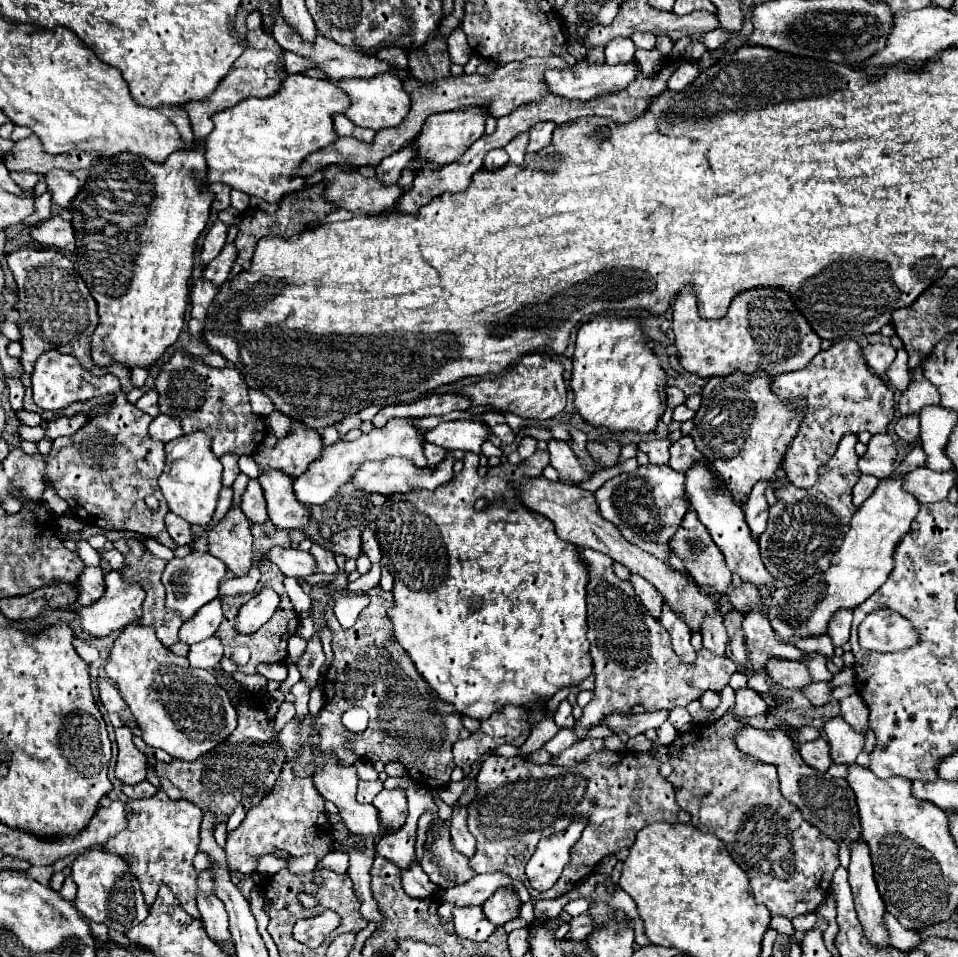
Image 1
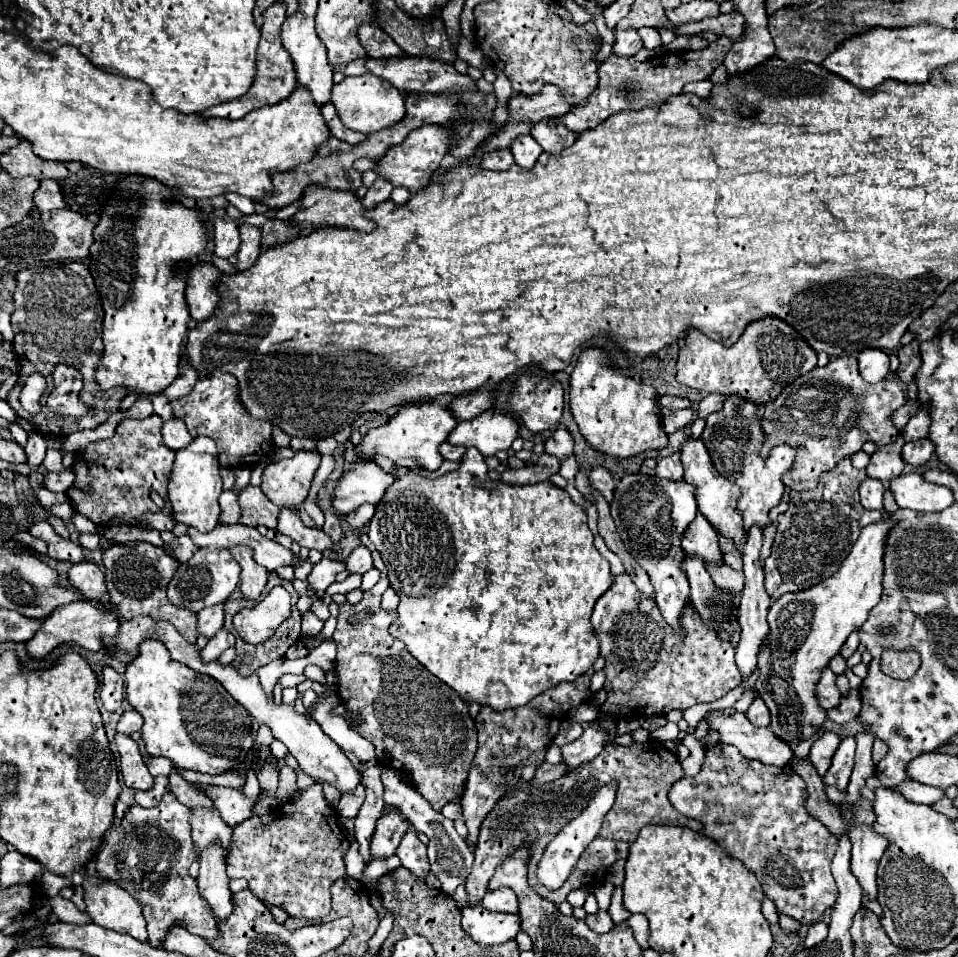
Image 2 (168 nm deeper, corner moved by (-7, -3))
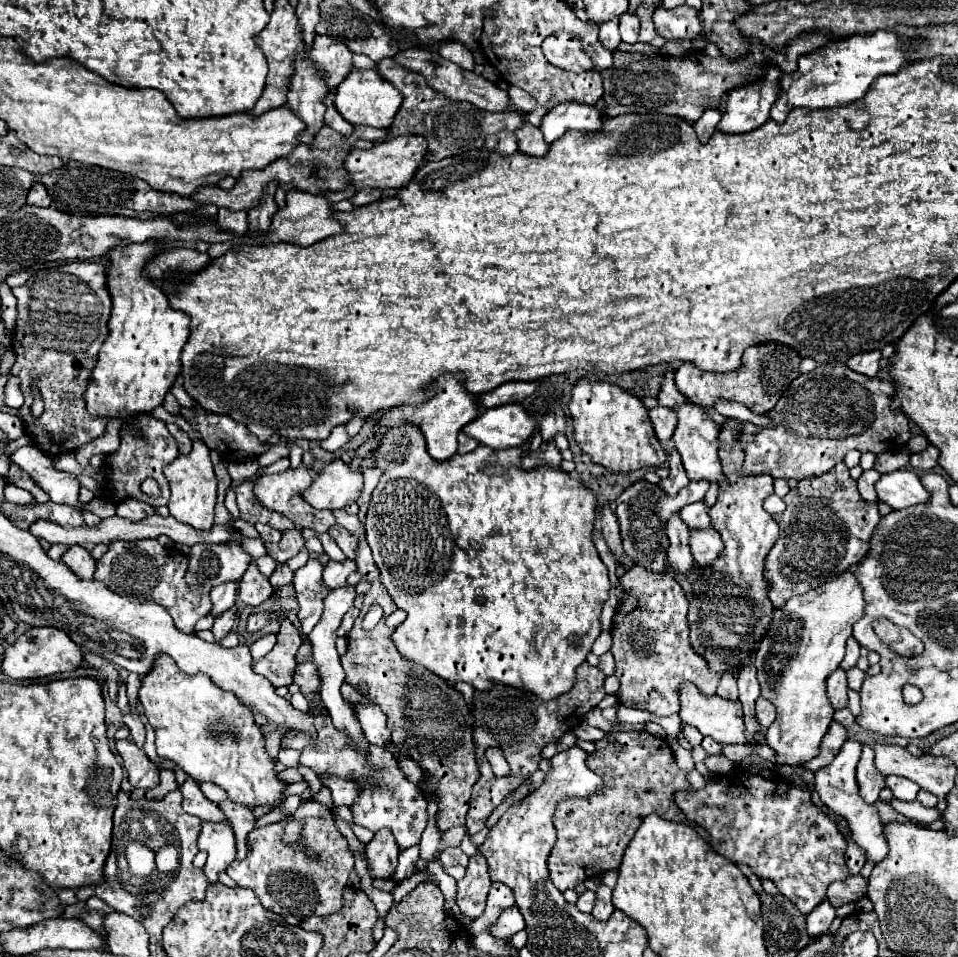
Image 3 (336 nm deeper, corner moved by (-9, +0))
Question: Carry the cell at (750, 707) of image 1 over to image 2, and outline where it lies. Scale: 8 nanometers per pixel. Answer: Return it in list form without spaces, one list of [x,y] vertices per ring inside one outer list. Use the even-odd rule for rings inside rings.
[[[760,697],[754,699],[754,703],[752,703],[750,709],[746,711],[746,715],[748,715],[748,719],[750,719],[756,727],[768,727],[768,725],[770,725],[768,707],[766,707],[766,703],[764,703]]]

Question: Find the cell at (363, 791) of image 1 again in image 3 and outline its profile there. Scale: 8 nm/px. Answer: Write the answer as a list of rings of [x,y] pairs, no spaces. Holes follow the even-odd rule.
[[[328,774],[318,776],[322,780],[324,786],[328,786],[332,790],[332,800],[336,806],[352,806],[354,800],[360,794],[360,788],[354,788],[354,784],[350,780],[342,780],[342,778],[332,778]]]

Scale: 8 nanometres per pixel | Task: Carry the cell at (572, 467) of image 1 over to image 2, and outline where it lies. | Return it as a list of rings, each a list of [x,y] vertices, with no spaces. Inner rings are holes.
[[[558,425],[552,435],[544,441],[544,451],[558,457],[560,461],[564,461],[566,457],[572,455],[572,435],[566,427]]]

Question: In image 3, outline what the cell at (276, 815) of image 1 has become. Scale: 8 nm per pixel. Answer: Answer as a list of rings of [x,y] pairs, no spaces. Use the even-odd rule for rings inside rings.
[[[304,802],[294,814],[282,818],[276,824],[254,828],[248,834],[248,854],[244,860],[234,860],[226,874],[236,880],[238,886],[252,888],[262,906],[274,914],[304,916],[328,916],[342,908],[342,890],[348,884],[348,874],[354,868],[354,856],[348,850],[346,838],[340,834],[332,812],[320,802]],[[292,820],[300,820],[302,834],[296,844],[282,840],[284,826]],[[310,852],[316,854],[312,858]]]

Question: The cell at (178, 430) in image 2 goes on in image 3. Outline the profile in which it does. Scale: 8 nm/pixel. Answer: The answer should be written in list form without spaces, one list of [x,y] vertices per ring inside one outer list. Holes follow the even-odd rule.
[[[168,424],[168,430],[170,430],[170,434],[176,438],[178,448],[180,448],[180,454],[188,454],[188,452],[192,450],[192,440],[190,440],[190,436],[188,436],[182,428],[178,428],[176,424]]]

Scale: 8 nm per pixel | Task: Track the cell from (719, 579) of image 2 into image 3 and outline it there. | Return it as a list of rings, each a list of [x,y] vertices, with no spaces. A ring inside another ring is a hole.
[[[710,528],[710,530],[692,530],[690,550],[692,550],[694,560],[698,562],[698,566],[706,568],[722,554],[724,544],[720,540],[720,534],[714,528]]]

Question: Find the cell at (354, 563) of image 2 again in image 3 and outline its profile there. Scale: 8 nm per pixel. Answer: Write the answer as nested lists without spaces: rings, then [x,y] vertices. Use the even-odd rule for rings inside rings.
[[[346,558],[344,562],[334,562],[330,560],[324,568],[324,582],[326,586],[332,586],[332,588],[338,588],[338,586],[346,586],[346,578],[356,572],[356,562]]]

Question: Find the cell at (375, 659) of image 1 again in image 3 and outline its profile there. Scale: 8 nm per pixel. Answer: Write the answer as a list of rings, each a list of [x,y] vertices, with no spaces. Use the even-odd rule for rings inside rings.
[[[346,510],[334,512],[336,522],[344,526],[350,534],[358,538],[356,550],[356,564],[358,572],[372,582],[372,588],[364,594],[364,606],[360,610],[360,618],[368,612],[370,604],[378,604],[384,608],[384,616],[374,630],[362,630],[354,626],[346,640],[348,650],[340,656],[340,662],[346,672],[346,682],[352,686],[368,684],[368,692],[360,694],[364,704],[376,704],[388,718],[388,730],[392,732],[392,742],[402,744],[408,756],[422,768],[424,778],[428,780],[430,788],[436,790],[436,804],[438,804],[438,828],[442,832],[450,830],[452,826],[464,824],[464,816],[468,812],[468,800],[472,794],[472,786],[478,780],[478,766],[474,756],[474,740],[472,740],[472,726],[474,716],[464,702],[464,696],[454,690],[444,678],[432,674],[424,666],[406,660],[392,642],[392,628],[386,626],[386,618],[396,610],[392,596],[386,592],[384,584],[380,582],[380,570],[374,564],[372,550],[366,542],[364,524],[358,516],[348,514]]]

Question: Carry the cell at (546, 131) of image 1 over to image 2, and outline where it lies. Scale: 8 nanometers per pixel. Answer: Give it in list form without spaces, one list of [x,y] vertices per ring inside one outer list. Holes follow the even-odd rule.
[[[544,119],[532,127],[530,135],[542,145],[544,151],[560,153],[564,147],[574,145],[578,133],[566,129],[562,123],[558,123],[558,119]]]

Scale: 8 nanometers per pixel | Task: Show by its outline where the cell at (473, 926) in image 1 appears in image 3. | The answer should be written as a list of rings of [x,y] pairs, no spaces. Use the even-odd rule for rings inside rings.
[[[518,906],[506,908],[500,914],[500,918],[492,926],[488,926],[488,932],[494,938],[510,938],[510,936],[514,936],[520,930],[524,930],[524,918],[522,918]]]

